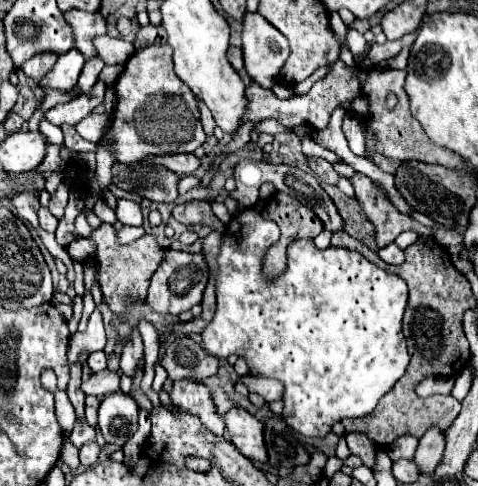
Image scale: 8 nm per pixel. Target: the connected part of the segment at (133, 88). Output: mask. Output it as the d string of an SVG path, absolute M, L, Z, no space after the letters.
M150 45L134 53L116 81L116 107L106 133L118 163L146 157L194 153L206 139L194 93L176 77L170 45Z

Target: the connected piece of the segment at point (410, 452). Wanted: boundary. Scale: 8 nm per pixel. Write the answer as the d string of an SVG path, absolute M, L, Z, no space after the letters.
M404 435L404 437L398 437L394 441L394 445L386 447L386 453L388 453L388 457L392 461L398 461L398 459L414 459L416 445L418 445L418 439L416 437Z

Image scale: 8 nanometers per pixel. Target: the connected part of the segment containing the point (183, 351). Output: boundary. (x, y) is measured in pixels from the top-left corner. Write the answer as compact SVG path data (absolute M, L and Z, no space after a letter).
M178 337L174 339L164 355L160 365L166 369L168 379L178 381L178 379L194 379L202 381L206 377L212 377L218 373L218 359L210 355L202 345L198 343L196 337Z

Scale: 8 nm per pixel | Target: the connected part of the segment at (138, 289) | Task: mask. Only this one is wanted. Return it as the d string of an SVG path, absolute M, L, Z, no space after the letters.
M104 223L96 231L92 231L90 239L96 243L96 261L98 261L98 269L100 269L100 287L102 287L104 299L106 299L108 307L112 309L112 313L120 315L124 311L124 307L130 303L132 297L146 299L150 279L152 279L154 271L158 269L158 265L164 257L164 249L158 247L156 239L152 235L144 235L144 237L140 237L138 241L134 241L130 245L120 245L116 241L114 227L108 225L108 223Z

